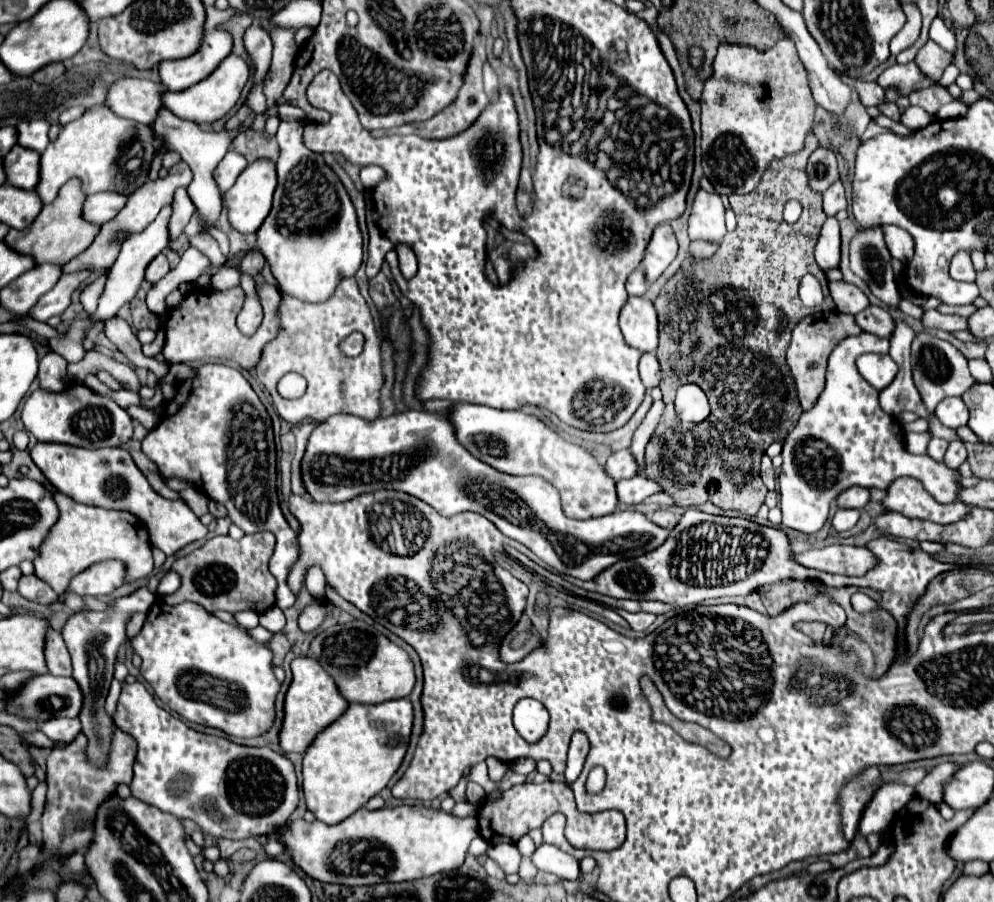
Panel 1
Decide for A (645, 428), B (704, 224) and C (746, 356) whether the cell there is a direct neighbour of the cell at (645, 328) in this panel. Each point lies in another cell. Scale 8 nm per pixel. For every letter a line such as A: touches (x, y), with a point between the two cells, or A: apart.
A: apart
B: apart
C: touches (657, 326)

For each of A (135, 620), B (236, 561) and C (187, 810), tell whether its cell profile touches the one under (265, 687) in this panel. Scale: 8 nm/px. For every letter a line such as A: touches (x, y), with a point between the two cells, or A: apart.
A: touches (140, 629)
B: touches (185, 601)
C: touches (168, 709)

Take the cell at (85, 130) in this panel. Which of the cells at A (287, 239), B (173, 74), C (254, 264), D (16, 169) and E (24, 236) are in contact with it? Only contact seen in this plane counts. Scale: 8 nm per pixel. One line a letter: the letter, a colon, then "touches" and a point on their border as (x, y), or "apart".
A: apart
B: apart
C: apart
D: touches (39, 170)
E: touches (65, 183)

